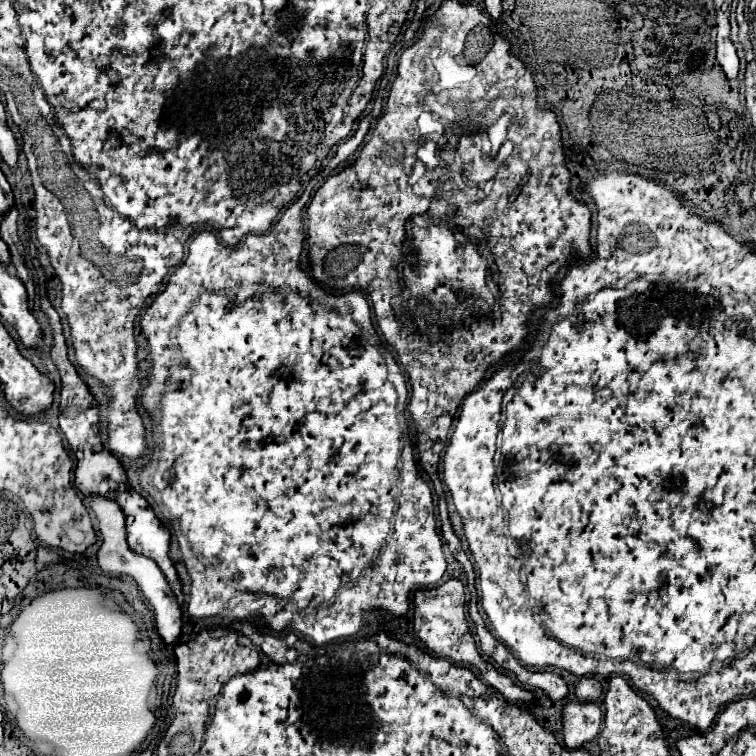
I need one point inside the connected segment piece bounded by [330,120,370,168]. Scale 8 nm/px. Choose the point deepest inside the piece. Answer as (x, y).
(344, 150)

